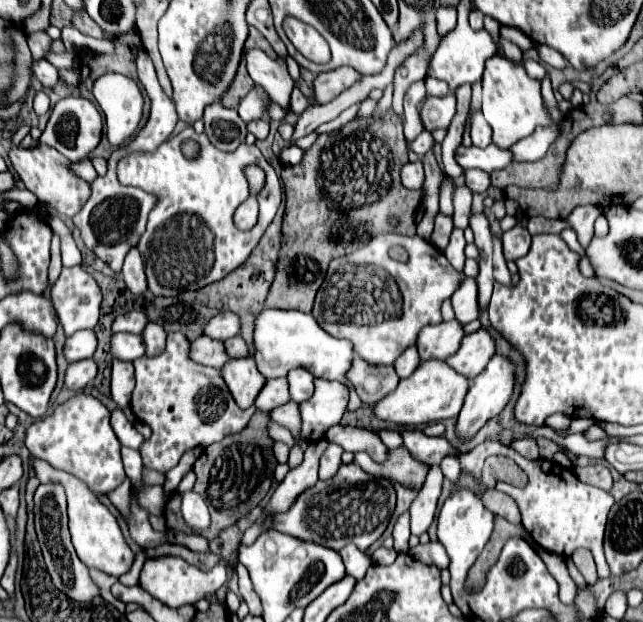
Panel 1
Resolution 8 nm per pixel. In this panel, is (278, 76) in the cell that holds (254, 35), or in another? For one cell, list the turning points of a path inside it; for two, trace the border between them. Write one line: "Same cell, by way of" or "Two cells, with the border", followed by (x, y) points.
Two cells, with the border (247, 51), (250, 51), (251, 49), (261, 49), (261, 51), (264, 51), (268, 56), (271, 56), (272, 58), (277, 58), (278, 56)

